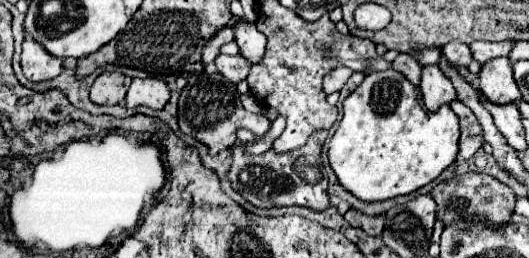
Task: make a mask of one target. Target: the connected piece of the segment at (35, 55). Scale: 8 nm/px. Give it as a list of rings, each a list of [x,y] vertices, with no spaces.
[[[30,37],[22,45],[22,71],[28,81],[40,83],[50,81],[60,75],[62,71],[62,59],[56,59],[48,55],[42,45],[32,41]]]

